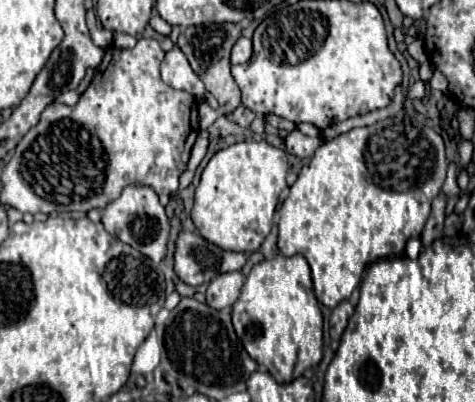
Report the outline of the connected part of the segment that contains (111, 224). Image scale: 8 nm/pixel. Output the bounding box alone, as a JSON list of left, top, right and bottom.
[101,184,169,264]

